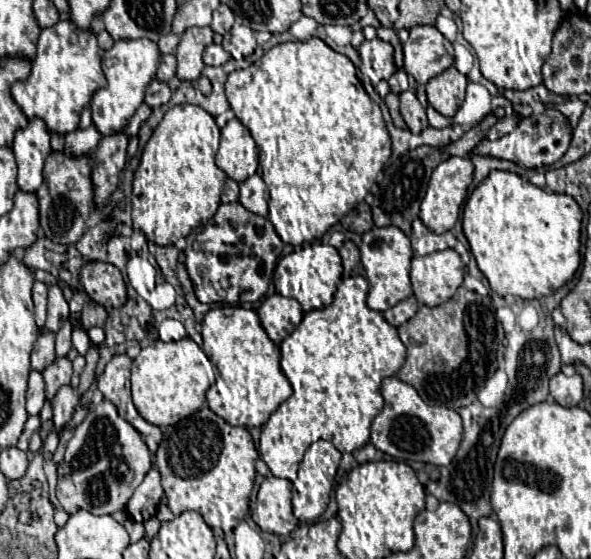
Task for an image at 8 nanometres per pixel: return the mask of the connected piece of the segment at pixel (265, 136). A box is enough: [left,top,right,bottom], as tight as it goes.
[226,37,458,246]

